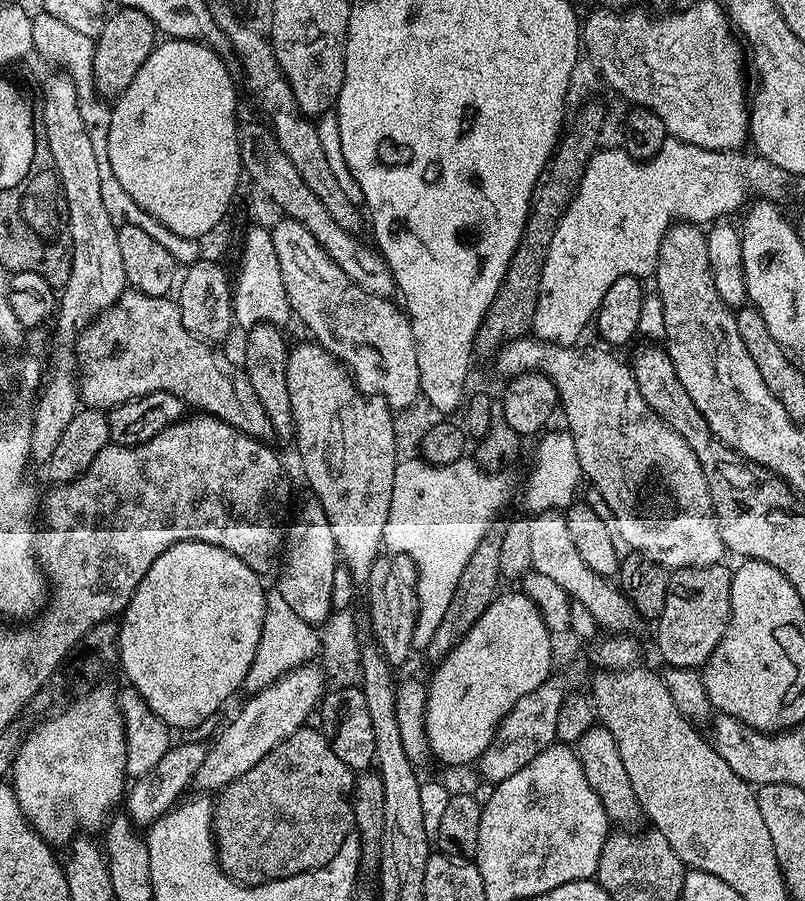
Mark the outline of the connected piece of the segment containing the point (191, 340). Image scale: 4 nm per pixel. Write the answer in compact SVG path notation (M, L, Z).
M125 290L118 302L74 341L83 407L109 410L138 396L165 392L184 399L189 409L216 416L242 434L271 441L271 420L254 394L250 378L237 361L235 364L220 351L224 350L202 343L182 326L175 299Z

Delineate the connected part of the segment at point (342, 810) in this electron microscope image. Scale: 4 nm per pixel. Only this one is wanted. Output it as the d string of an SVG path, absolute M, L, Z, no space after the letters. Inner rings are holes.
M305 726L299 728L294 734L290 734L290 738L286 738L286 742L274 746L274 750L270 750L270 754L266 754L266 758L262 758L262 762L258 762L258 766L250 766L250 770L246 770L246 774L242 774L242 778L238 778L233 784L229 784L227 788L223 789L217 795L220 797L215 797L212 810L212 836L216 840L216 861L220 864L221 870L226 876L240 884L265 884L309 872L330 862L330 858L334 858L334 854L338 854L342 842L346 842L346 838L353 835L354 832L355 820L351 802L353 779L352 769L346 766L346 762L342 762L342 758L338 758L338 754L334 754L334 750L330 750L323 731L316 729L315 732L312 726Z

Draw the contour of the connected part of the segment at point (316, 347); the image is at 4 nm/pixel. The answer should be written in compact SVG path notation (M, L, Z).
M315 342L293 347L288 354L286 386L289 387L290 406L295 428L294 444L300 451L300 464L308 479L310 492L324 504L333 528L338 556L352 575L352 583L367 585L370 570L376 557L381 555L386 530L386 518L390 514L390 498L394 490L394 470L398 463L394 448L394 412L381 396L365 396L352 378L351 372L335 360L322 345Z

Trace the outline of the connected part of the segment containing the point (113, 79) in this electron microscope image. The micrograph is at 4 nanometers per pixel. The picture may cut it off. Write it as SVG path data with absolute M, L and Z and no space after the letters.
M117 7L115 11L116 13L113 11L107 17L100 36L95 39L96 49L90 75L90 80L96 83L97 90L104 96L112 96L111 98L119 98L126 90L126 86L134 82L134 74L138 74L142 62L150 58L152 49L158 43L156 26L142 10Z

